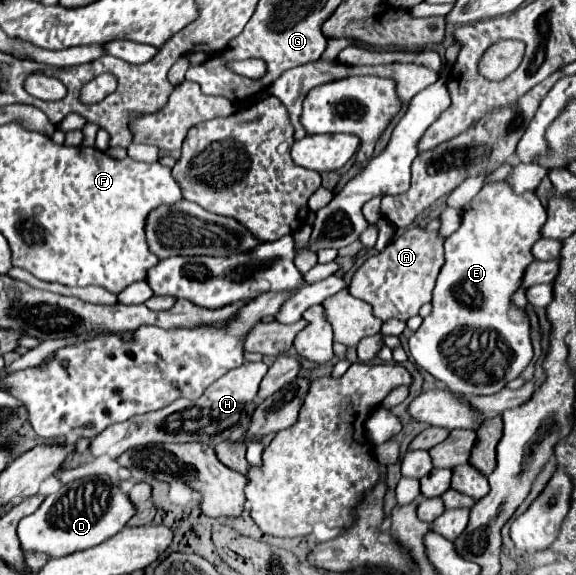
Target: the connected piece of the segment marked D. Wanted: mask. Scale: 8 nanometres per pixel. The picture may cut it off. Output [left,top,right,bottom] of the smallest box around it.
[17,475,135,557]

